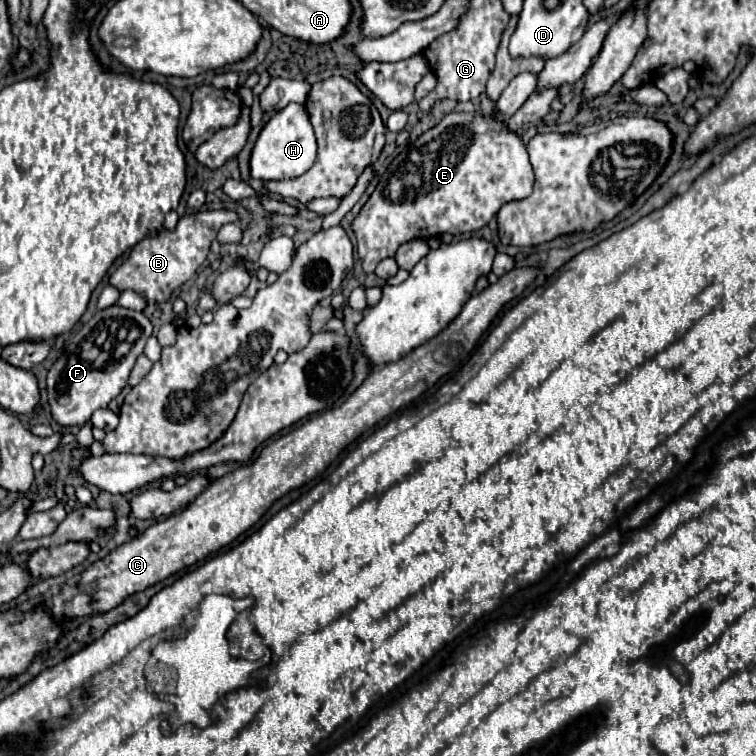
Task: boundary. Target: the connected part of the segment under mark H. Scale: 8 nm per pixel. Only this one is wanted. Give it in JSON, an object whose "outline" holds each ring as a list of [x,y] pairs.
{"outline":[[[288,104],[260,132],[250,158],[250,174],[260,180],[290,180],[312,168],[316,160],[316,136],[304,104]]]}

